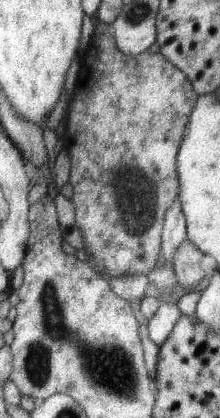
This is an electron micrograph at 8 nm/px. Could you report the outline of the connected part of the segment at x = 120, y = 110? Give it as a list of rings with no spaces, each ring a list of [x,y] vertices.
[[[110,32],[103,34],[94,34],[91,45],[85,52],[82,60],[81,74],[79,74],[79,86],[83,86],[87,98],[73,98],[69,106],[69,116],[67,116],[67,128],[71,128],[71,168],[68,182],[73,185],[72,203],[75,206],[76,226],[81,229],[84,249],[89,255],[89,261],[93,264],[92,268],[96,269],[103,277],[111,276],[137,276],[140,274],[149,275],[149,270],[155,264],[157,252],[161,248],[161,226],[166,223],[167,208],[175,202],[181,190],[181,180],[177,180],[178,173],[178,156],[177,150],[182,146],[183,130],[190,122],[190,115],[194,112],[195,102],[198,100],[198,93],[195,92],[194,85],[190,84],[186,73],[179,70],[168,58],[165,58],[161,51],[156,54],[151,52],[142,52],[141,55],[127,56],[123,54],[115,44],[115,38]]]

